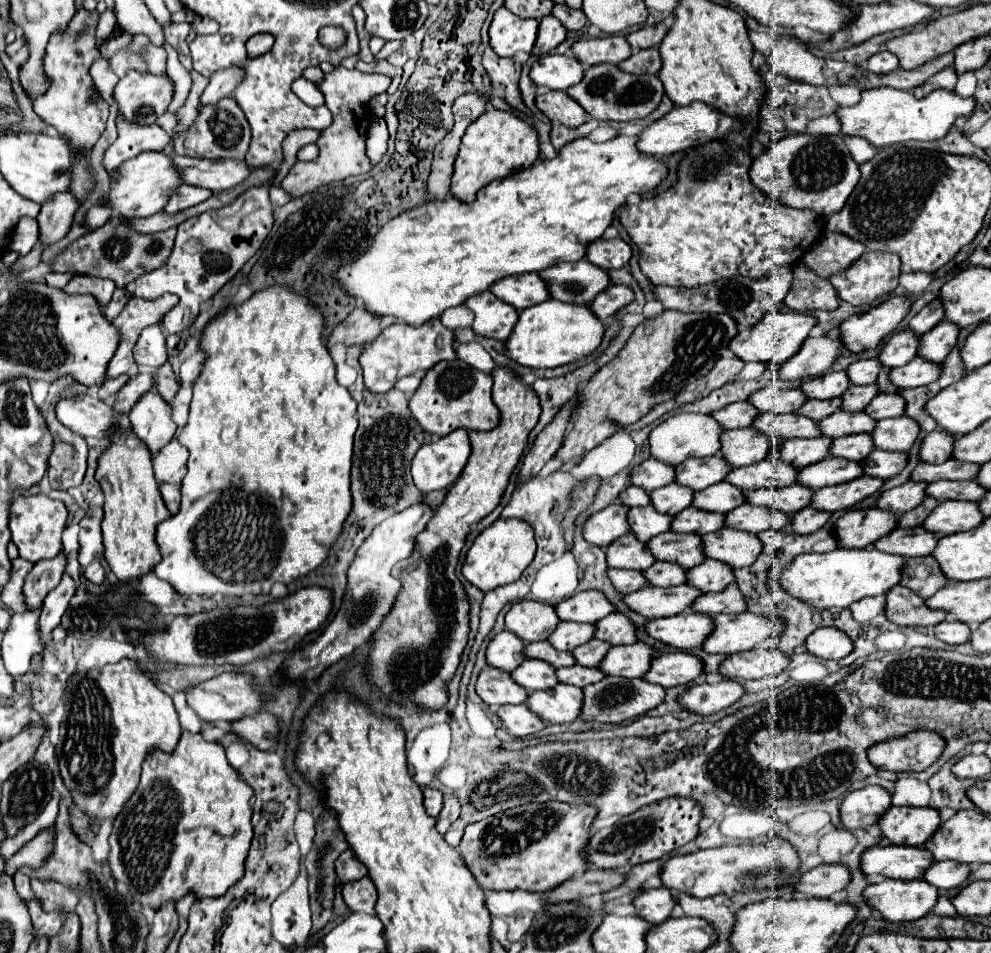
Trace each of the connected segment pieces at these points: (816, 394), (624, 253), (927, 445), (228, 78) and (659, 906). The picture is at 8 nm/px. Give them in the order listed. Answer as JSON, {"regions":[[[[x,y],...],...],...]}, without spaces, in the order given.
{"regions":[[[[830,371],[802,383],[800,389],[810,399],[832,399],[832,397],[840,397],[848,387],[850,387],[850,379],[846,371]]],[[[598,239],[588,243],[586,261],[600,269],[620,269],[628,263],[632,249],[622,239]]],[[[936,429],[922,441],[920,459],[926,463],[944,463],[952,457],[954,443],[956,443],[956,439],[948,431]]],[[[224,69],[224,71],[216,73],[216,77],[210,79],[208,87],[204,89],[204,93],[200,97],[200,107],[216,105],[220,99],[228,97],[232,93],[232,89],[236,87],[238,79],[240,79],[240,73],[236,73],[236,69]]],[[[658,887],[658,889],[642,891],[638,897],[634,897],[632,903],[636,907],[634,915],[646,919],[652,925],[658,925],[670,917],[670,911],[676,905],[676,899],[668,889]]]]}

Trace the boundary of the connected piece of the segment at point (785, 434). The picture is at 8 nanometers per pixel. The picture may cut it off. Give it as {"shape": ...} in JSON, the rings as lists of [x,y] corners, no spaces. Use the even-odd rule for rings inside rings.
{"shape":[[[760,413],[756,417],[758,431],[776,437],[776,441],[786,441],[792,437],[822,437],[818,421],[800,415],[774,415],[774,413]]]}

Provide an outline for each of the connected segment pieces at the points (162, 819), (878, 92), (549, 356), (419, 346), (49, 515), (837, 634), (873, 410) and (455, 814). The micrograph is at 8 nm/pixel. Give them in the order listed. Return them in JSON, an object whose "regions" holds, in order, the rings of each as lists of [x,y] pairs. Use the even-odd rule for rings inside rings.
{"regions":[[[[184,731],[172,753],[152,749],[142,765],[142,777],[136,791],[114,819],[108,865],[116,883],[126,885],[124,889],[136,901],[150,905],[152,909],[158,909],[168,899],[180,899],[186,893],[196,893],[196,897],[222,895],[244,875],[244,859],[252,841],[252,795],[254,791],[226,761],[224,747],[206,741],[202,733]]],[[[876,87],[862,91],[860,103],[852,107],[836,109],[836,117],[842,125],[842,133],[850,137],[862,137],[870,141],[874,147],[888,147],[896,143],[904,143],[910,139],[916,141],[932,141],[944,137],[954,125],[956,117],[970,115],[974,109],[974,99],[962,99],[950,91],[932,91],[930,95],[916,99],[910,91],[900,91],[894,87]]],[[[546,299],[534,307],[520,311],[514,331],[506,339],[504,355],[518,365],[540,369],[574,363],[592,353],[604,335],[604,323],[590,313],[588,305],[568,305],[556,299]]],[[[432,319],[416,329],[410,325],[390,325],[372,343],[364,345],[360,365],[364,371],[364,385],[372,393],[386,393],[394,383],[416,371],[428,371],[438,361],[454,359],[454,335],[438,319]]],[[[30,495],[30,497],[16,497],[10,505],[10,519],[8,527],[12,533],[12,541],[18,547],[18,553],[26,561],[40,561],[56,557],[62,549],[62,531],[66,527],[66,505],[62,501],[54,501],[46,495]]],[[[822,627],[806,639],[806,649],[820,659],[842,659],[854,651],[854,641],[836,627]]],[[[878,393],[872,399],[872,405],[868,405],[866,409],[866,413],[876,419],[900,417],[904,411],[906,411],[906,403],[900,393]]],[[[452,795],[450,799],[444,801],[444,809],[440,811],[440,817],[446,817],[450,821],[456,821],[460,817],[460,801],[458,801],[458,797]]]]}

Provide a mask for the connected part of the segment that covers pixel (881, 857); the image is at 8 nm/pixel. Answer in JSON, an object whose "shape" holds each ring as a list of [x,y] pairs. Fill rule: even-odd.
{"shape":[[[874,845],[860,857],[860,871],[868,875],[884,875],[888,879],[922,879],[924,869],[932,863],[932,855],[922,847],[906,845]]]}

